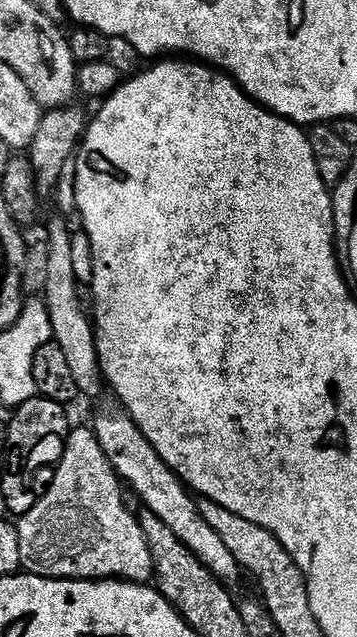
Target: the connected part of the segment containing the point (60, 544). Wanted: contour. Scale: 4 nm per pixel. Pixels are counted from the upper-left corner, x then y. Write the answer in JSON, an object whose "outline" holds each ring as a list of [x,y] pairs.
{"outline":[[[73,431],[64,441],[64,456],[60,463],[55,465],[56,477],[48,488],[48,493],[21,518],[18,523],[20,534],[20,566],[29,576],[44,576],[47,580],[123,580],[125,582],[144,582],[152,576],[152,559],[150,558],[150,546],[146,546],[146,534],[142,534],[142,526],[135,511],[128,509],[124,501],[125,489],[118,479],[112,464],[104,457],[102,446],[98,442],[95,431]]]}

